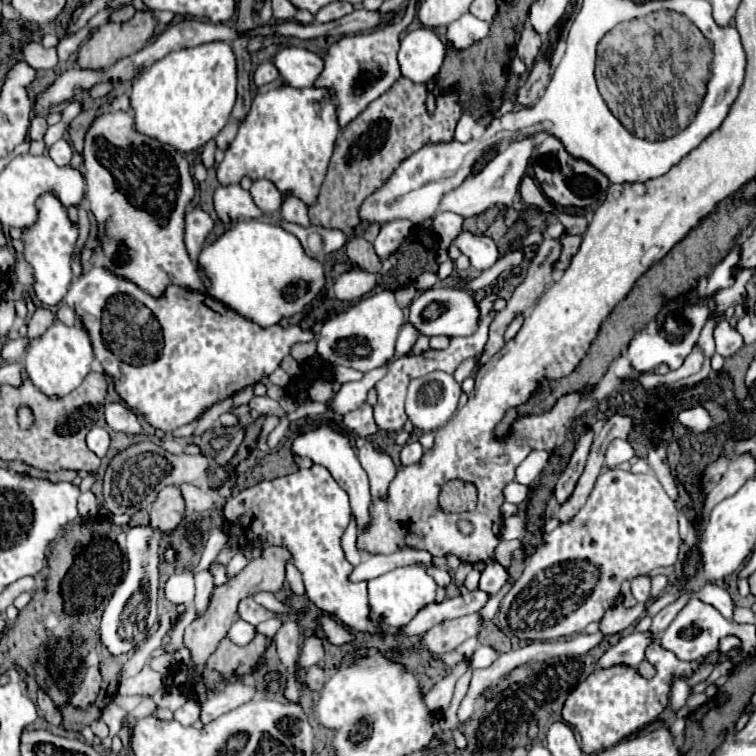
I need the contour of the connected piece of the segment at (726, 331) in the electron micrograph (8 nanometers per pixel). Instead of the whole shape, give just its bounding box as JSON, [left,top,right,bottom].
[715,320,745,358]

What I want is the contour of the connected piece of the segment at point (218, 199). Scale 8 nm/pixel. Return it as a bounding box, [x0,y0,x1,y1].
[215,184,263,222]

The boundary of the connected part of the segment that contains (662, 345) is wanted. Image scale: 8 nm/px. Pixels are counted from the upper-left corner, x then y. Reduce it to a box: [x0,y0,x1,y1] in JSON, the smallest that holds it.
[627,330,699,372]

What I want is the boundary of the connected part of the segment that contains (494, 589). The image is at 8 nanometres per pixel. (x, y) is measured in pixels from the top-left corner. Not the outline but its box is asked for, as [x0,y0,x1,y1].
[479,560,509,596]

